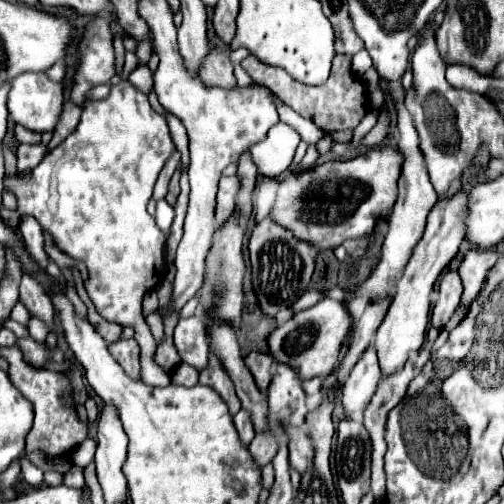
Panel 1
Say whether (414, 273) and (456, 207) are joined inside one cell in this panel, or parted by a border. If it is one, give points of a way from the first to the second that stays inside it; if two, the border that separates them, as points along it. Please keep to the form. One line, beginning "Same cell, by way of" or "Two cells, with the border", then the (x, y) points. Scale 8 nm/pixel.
Same cell, by way of (433, 251)

